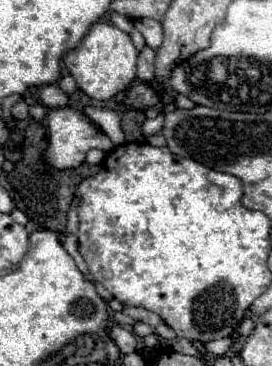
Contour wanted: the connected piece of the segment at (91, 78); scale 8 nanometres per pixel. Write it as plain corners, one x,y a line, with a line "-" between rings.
96,22
84,36
78,48
74,48
64,64
74,76
80,90
84,90
94,100
110,100
120,90
124,90
136,78
138,50
134,48
130,36
110,22

